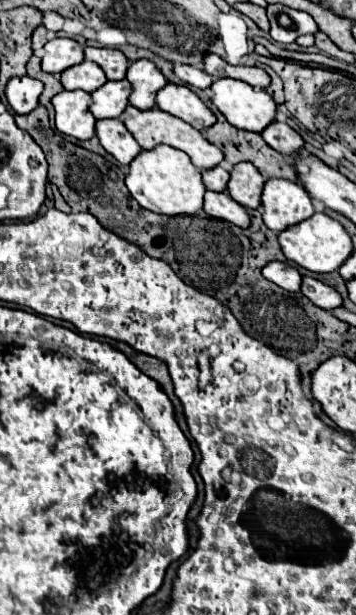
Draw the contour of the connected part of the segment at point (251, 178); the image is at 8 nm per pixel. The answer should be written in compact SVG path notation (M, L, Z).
M239 163L231 171L227 193L243 207L257 209L261 207L263 185L265 185L265 177L251 163Z

